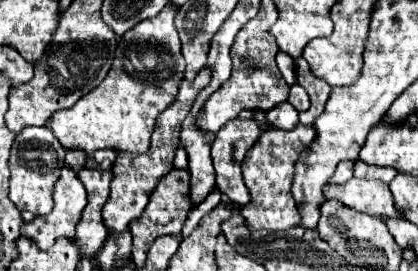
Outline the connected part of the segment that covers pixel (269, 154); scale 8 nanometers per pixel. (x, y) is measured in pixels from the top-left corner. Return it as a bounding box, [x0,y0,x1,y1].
[241,124,315,232]

